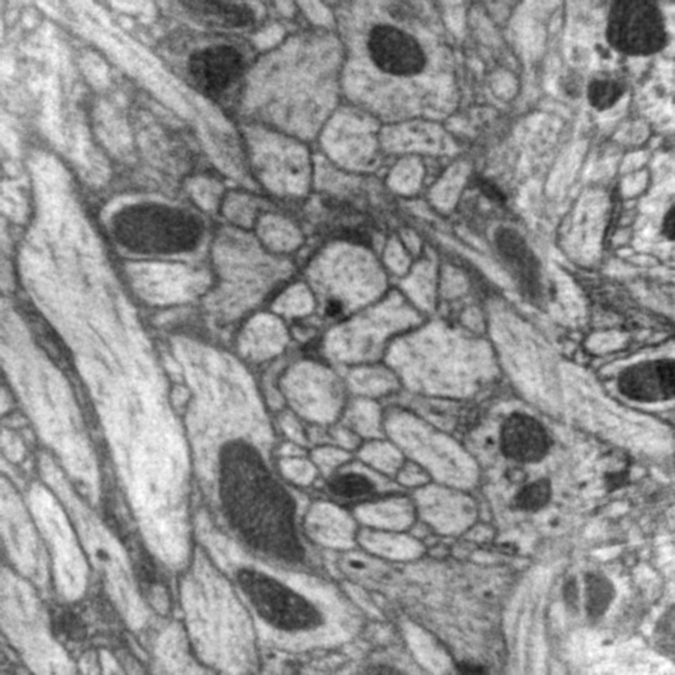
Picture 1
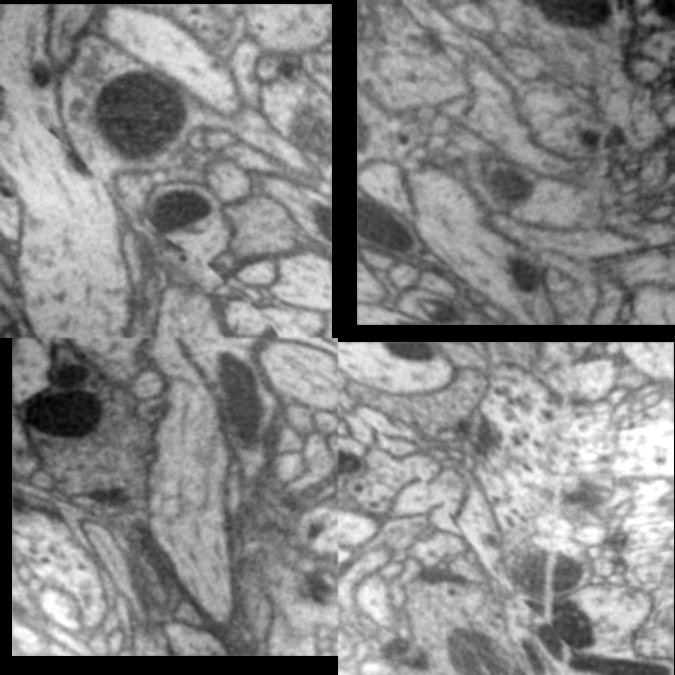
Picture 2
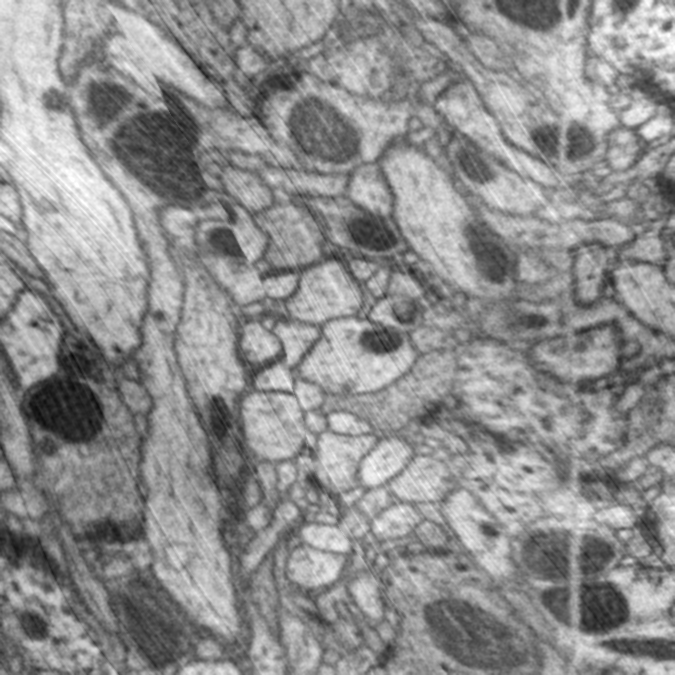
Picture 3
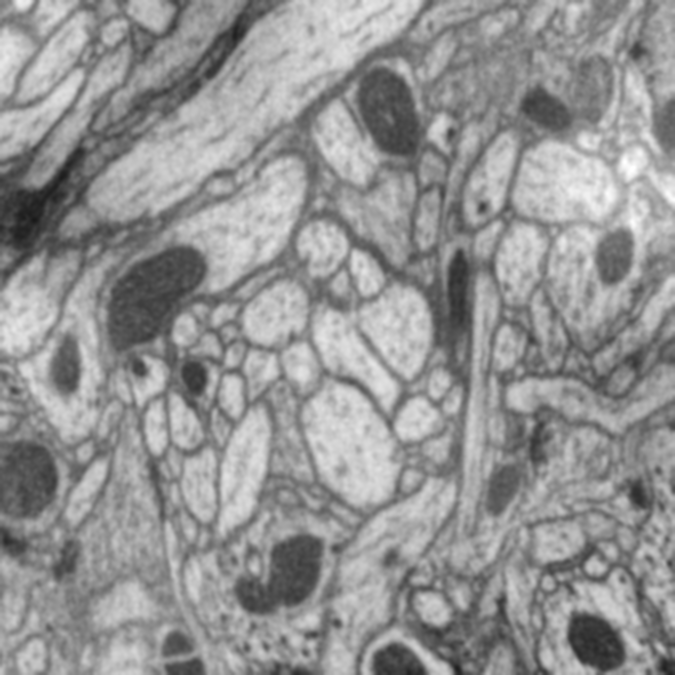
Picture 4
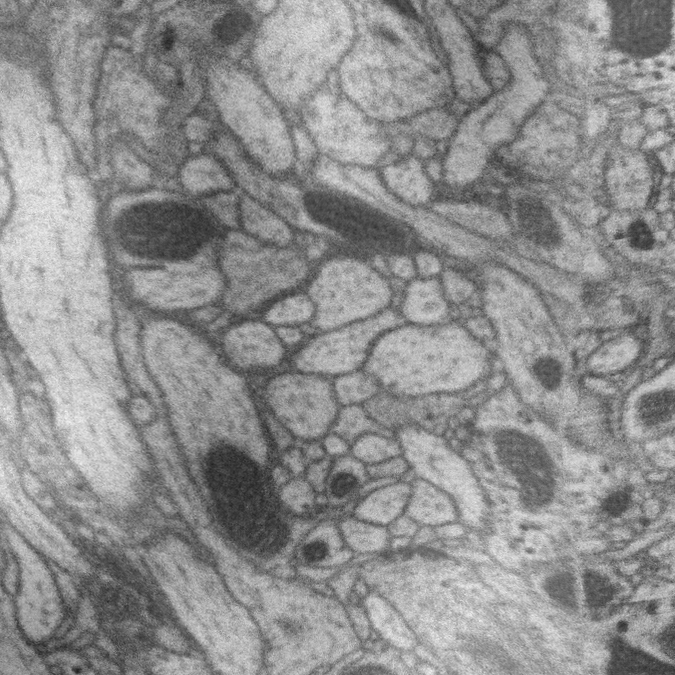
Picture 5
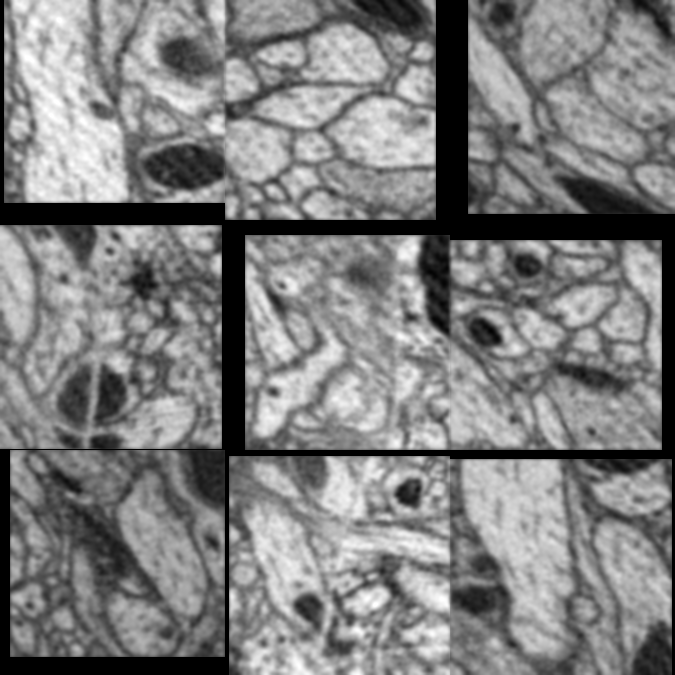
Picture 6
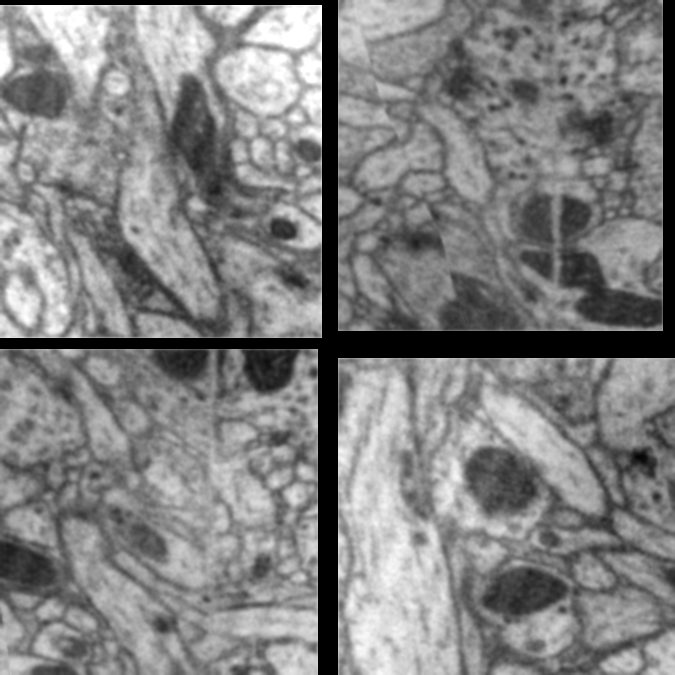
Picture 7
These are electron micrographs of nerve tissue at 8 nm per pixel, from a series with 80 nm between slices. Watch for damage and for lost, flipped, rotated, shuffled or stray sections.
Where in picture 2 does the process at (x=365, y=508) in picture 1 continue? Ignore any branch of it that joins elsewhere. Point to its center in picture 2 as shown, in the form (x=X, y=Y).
(x=417, y=499)

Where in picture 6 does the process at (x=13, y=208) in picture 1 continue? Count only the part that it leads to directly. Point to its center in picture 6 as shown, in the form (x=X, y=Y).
(x=19, y=126)

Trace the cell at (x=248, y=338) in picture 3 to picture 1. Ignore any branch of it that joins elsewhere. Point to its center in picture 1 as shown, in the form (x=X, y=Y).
(x=265, y=335)

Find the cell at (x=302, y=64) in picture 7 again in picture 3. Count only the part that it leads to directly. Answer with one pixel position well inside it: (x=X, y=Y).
(x=307, y=397)

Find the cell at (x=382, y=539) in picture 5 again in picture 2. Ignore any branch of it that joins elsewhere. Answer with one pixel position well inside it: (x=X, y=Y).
(x=356, y=530)

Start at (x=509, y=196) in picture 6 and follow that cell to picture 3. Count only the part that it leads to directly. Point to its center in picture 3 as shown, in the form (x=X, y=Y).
(x=248, y=190)

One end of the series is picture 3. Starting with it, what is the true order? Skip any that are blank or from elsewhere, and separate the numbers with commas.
3, 2, 7, 6, 5, 4, 1

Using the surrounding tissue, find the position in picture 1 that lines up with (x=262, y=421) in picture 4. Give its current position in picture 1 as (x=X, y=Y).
(x=411, y=431)

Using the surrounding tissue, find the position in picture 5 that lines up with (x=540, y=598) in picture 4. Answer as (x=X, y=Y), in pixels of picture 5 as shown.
(x=674, y=232)

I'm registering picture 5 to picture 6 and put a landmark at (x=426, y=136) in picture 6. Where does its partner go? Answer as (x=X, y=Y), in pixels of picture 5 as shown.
(x=439, y=358)

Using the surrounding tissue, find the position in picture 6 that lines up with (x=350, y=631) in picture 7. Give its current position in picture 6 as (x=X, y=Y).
(x=24, y=179)

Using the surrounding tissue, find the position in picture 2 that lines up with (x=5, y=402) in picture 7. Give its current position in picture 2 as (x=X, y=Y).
(x=374, y=45)

